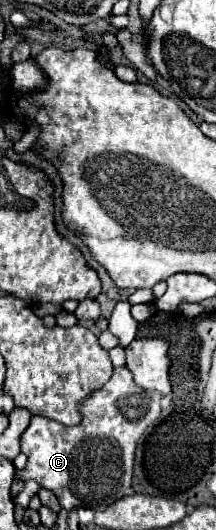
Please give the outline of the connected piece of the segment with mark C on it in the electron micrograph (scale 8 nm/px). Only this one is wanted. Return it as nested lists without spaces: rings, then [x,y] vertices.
[[[115,368],[109,382],[101,390],[93,392],[89,400],[81,404],[83,420],[79,426],[69,428],[49,418],[41,416],[31,418],[29,428],[21,436],[21,452],[27,454],[27,466],[17,476],[21,480],[35,480],[41,488],[51,490],[59,498],[61,506],[69,512],[75,508],[91,508],[91,510],[107,508],[109,504],[117,502],[131,490],[135,448],[142,436],[159,420],[161,414],[159,402],[161,402],[159,392],[139,388],[133,382],[133,374],[127,368]]]

